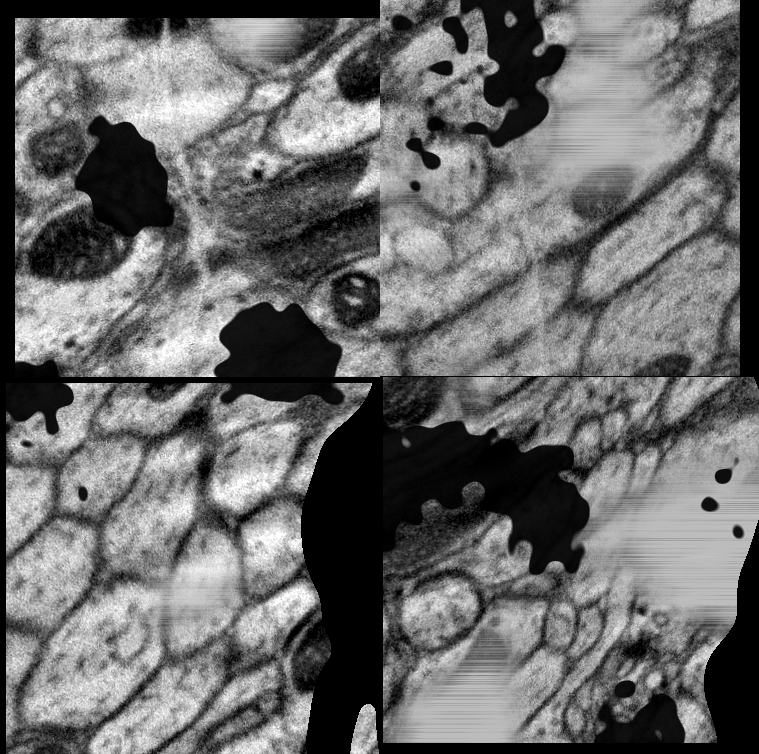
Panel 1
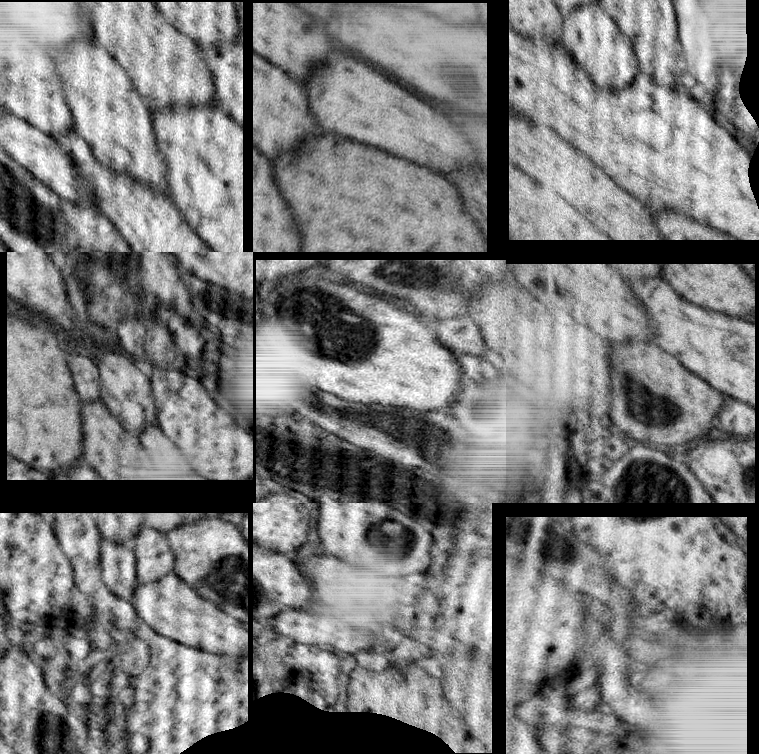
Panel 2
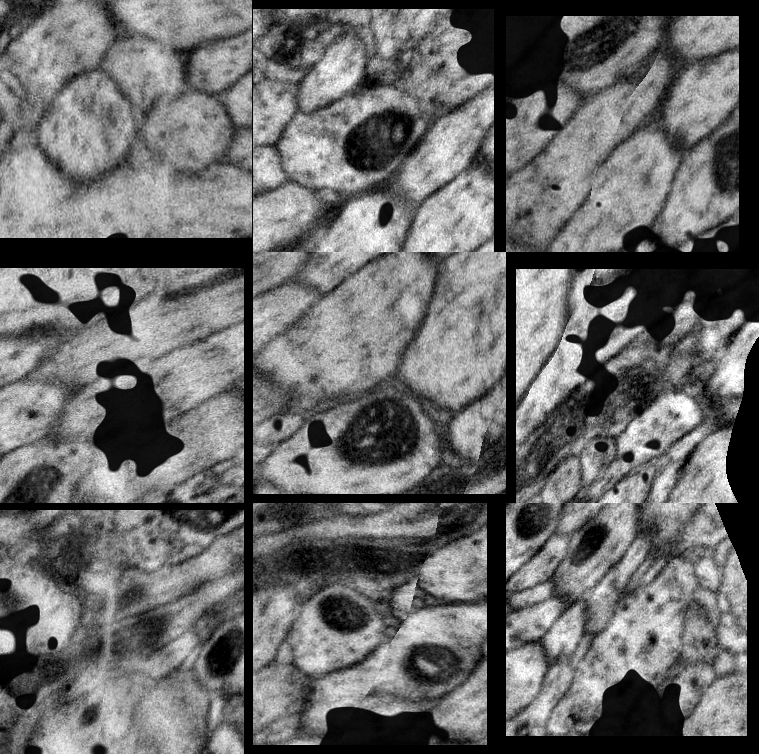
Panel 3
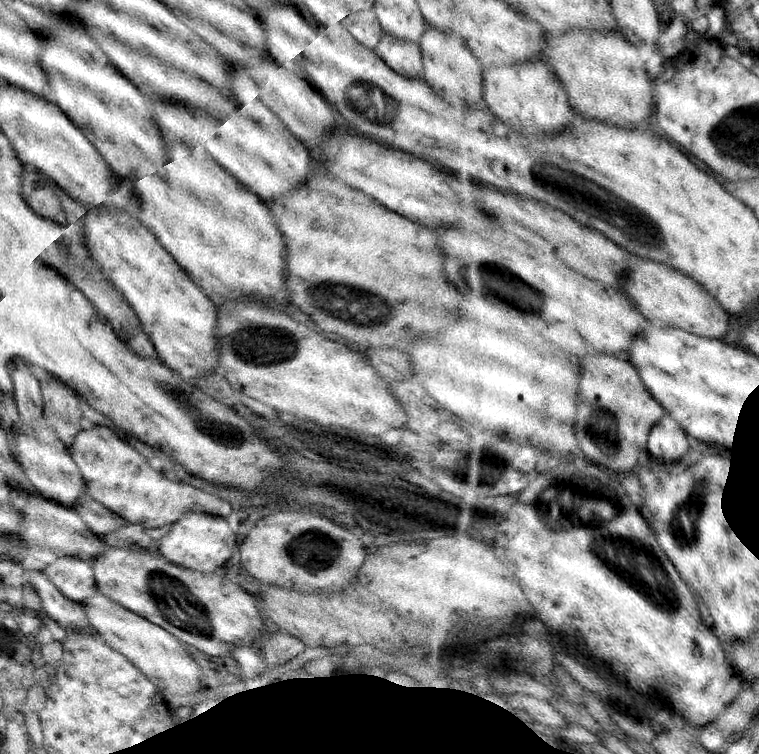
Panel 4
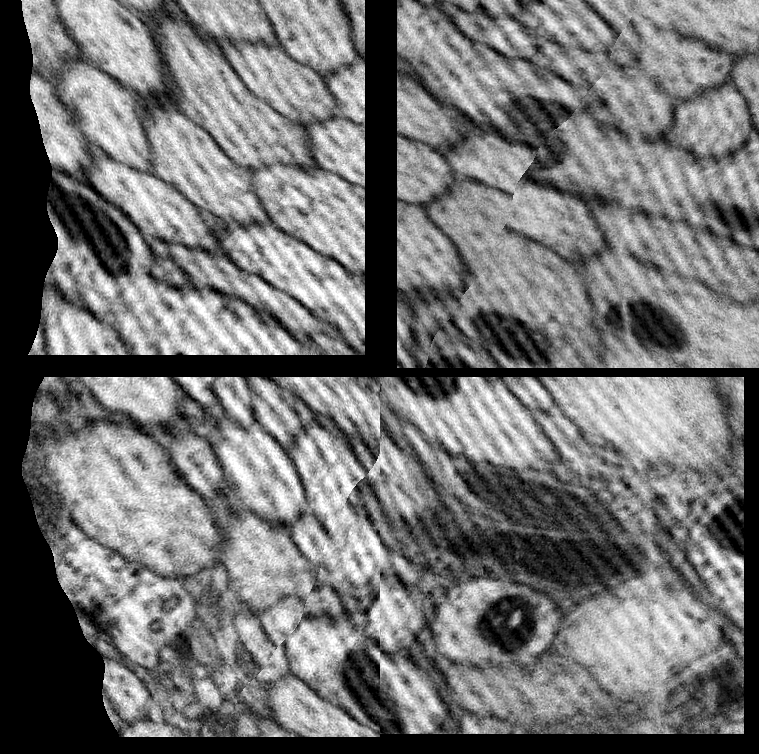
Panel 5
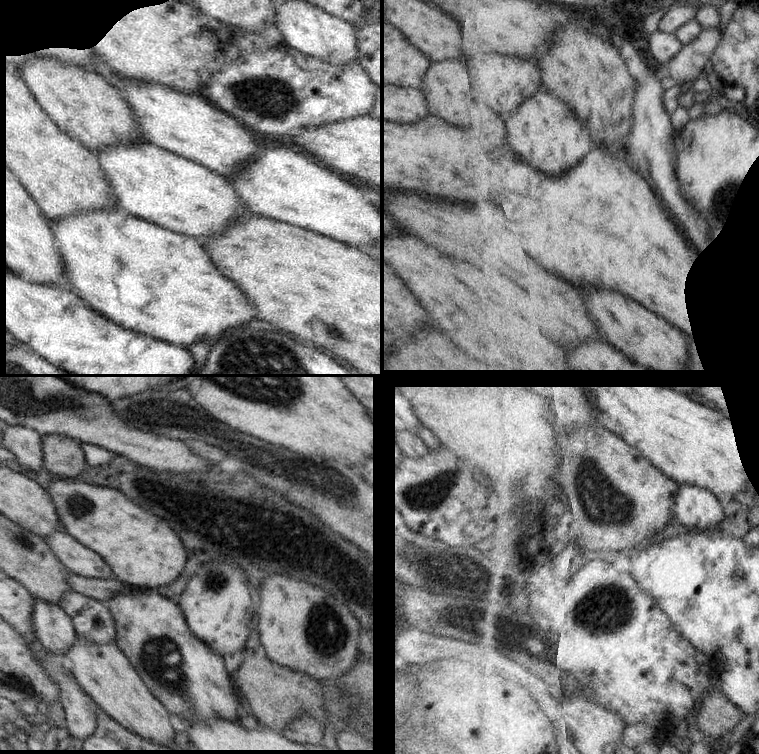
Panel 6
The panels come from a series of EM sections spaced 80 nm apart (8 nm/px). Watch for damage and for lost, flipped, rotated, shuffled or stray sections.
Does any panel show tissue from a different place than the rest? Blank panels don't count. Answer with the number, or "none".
none

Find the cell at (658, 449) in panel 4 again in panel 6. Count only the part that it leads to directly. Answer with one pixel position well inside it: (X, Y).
(694, 507)

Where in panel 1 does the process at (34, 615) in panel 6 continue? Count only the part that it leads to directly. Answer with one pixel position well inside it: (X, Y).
(590, 626)

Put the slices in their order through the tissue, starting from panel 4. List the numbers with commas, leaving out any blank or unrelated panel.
4, 5, 1, 2, 6, 3

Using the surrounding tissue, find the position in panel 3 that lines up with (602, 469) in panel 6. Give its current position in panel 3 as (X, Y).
(21, 484)

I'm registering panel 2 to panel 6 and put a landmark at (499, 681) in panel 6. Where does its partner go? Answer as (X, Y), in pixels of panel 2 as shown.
(539, 591)

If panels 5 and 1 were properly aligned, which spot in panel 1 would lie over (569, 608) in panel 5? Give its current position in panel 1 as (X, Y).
(292, 298)

